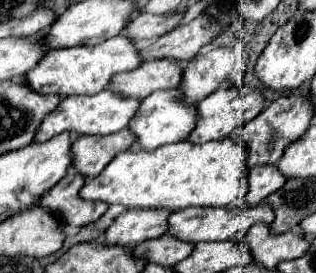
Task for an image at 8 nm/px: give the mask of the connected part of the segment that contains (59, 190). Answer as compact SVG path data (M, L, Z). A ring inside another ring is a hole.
M73 169L47 193L41 195L39 205L57 213L65 225L83 227L97 221L105 211L105 203L91 203L79 197L79 189L83 187L85 177L75 173Z

